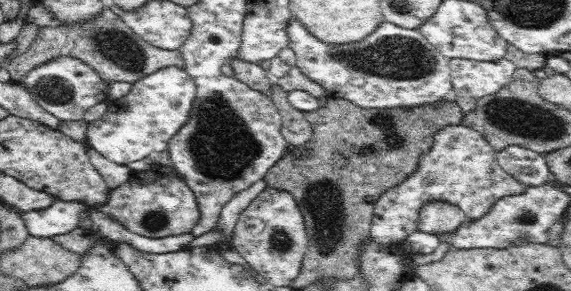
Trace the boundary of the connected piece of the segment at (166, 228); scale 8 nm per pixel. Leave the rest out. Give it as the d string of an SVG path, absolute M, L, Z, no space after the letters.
M59 119L58 130L86 149L93 167L109 186L111 192L103 208L105 214L129 231L149 238L187 234L195 228L200 220L199 204L196 202L195 193L188 188L183 177L175 172L175 168L154 165L146 172L132 172L127 166L111 163L111 160L99 156L99 153L88 144L87 127L88 122L85 119Z

